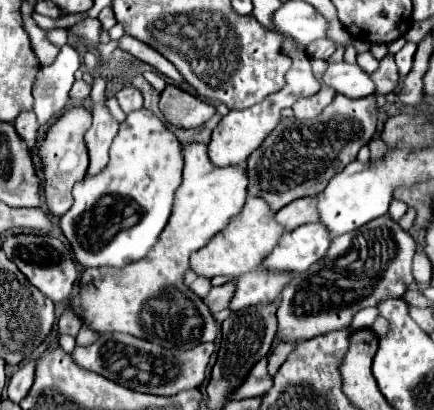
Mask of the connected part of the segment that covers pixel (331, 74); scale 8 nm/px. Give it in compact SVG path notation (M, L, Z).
M328 64L328 70L322 76L322 82L346 98L364 98L374 92L372 80L356 64Z

